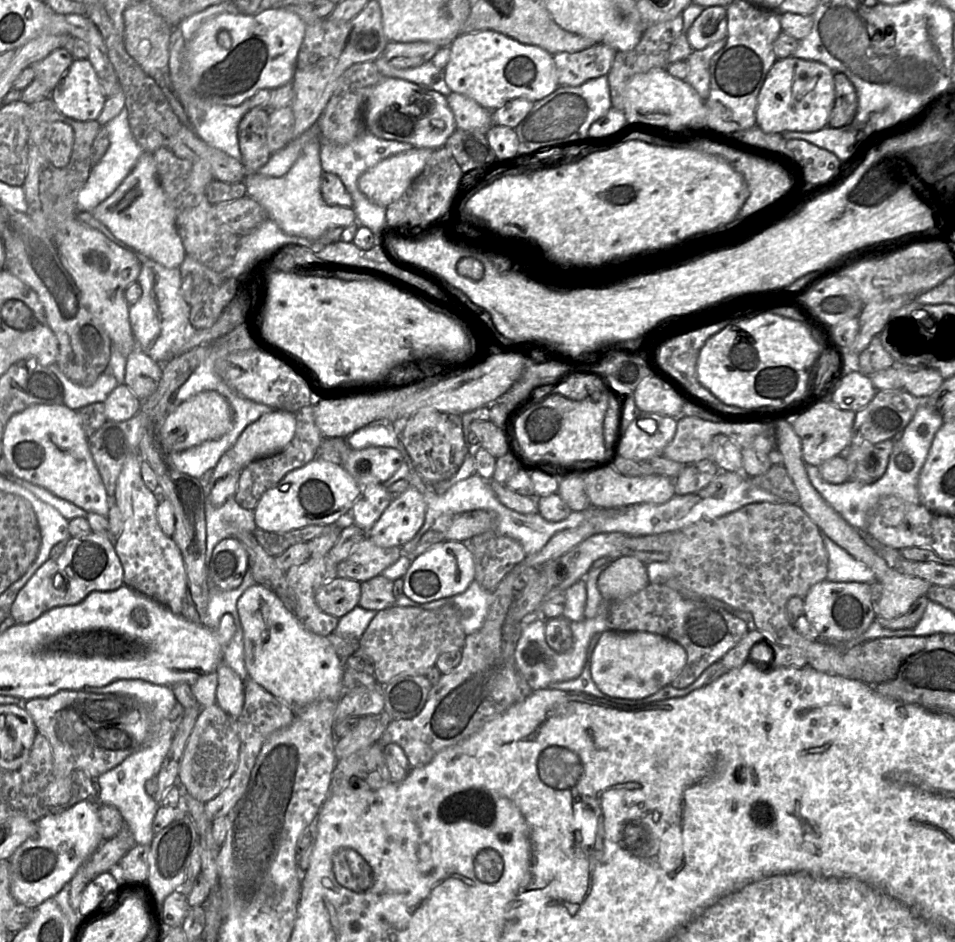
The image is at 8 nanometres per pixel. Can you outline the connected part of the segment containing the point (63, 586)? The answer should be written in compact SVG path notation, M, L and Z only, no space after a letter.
M94 532L82 536L70 537L66 541L63 553L56 559L46 560L20 589L9 607L9 615L16 624L30 623L47 611L61 606L81 603L93 591L113 591L124 585L124 572L116 553L114 541Z

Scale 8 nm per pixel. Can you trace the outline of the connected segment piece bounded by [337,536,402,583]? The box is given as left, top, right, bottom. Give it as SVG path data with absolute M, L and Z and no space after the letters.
M366 536L353 547L347 558L337 564L337 575L362 583L381 575L401 555L401 547L379 547Z

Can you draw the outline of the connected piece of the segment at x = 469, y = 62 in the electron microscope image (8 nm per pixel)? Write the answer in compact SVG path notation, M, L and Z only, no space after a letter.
M496 31L458 35L449 49L450 58L443 69L447 86L452 92L471 98L488 110L496 110L516 98L537 102L560 86L553 55Z

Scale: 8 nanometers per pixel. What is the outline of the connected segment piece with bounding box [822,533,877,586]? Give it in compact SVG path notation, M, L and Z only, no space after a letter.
M823 533L822 538L828 554L826 580L866 583L870 586L875 582L877 576L866 564L855 559Z

